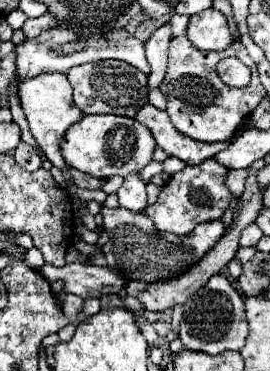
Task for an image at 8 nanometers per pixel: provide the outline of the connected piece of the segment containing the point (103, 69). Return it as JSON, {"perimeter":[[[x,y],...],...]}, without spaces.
{"perimeter":[[[100,61],[100,63],[78,65],[78,67],[72,67],[66,73],[66,77],[74,89],[76,107],[86,115],[112,113],[112,115],[134,117],[138,109],[142,109],[142,105],[148,103],[146,75],[124,61]]]}

